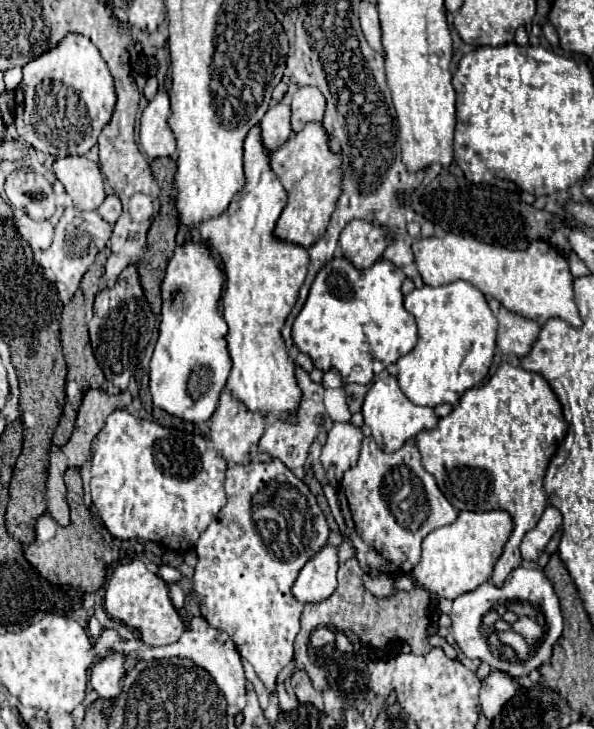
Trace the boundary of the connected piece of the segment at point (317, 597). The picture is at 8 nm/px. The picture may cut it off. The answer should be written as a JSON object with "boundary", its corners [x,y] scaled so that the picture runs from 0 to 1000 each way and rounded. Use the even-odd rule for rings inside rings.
{"boundary":[[[554,745],[544,748],[540,756],[534,756],[503,783],[503,791],[493,802],[497,822],[510,827],[534,827],[551,822],[567,805],[567,778],[567,750]]]}

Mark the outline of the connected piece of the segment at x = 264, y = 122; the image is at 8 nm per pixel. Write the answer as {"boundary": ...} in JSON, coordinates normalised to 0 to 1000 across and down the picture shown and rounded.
{"boundary":[[[466,141],[453,147],[446,160],[439,163],[439,188],[453,207],[470,204],[490,185],[490,147],[480,141]]]}

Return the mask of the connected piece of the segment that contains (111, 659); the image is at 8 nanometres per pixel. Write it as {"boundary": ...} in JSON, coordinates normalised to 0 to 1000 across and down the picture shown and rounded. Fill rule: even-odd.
{"boundary":[[[190,893],[187,898],[167,904],[153,915],[150,937],[167,951],[167,956],[190,959],[190,956],[200,953],[200,948],[204,948],[204,940],[200,937],[204,937],[204,929],[210,923],[207,909],[210,909],[210,898]]]}

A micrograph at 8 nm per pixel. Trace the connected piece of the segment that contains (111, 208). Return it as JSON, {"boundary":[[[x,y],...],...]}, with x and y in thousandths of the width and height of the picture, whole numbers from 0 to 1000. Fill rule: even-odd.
{"boundary":[[[184,265],[163,289],[180,306],[190,309],[204,295],[204,273],[194,265]]]}

